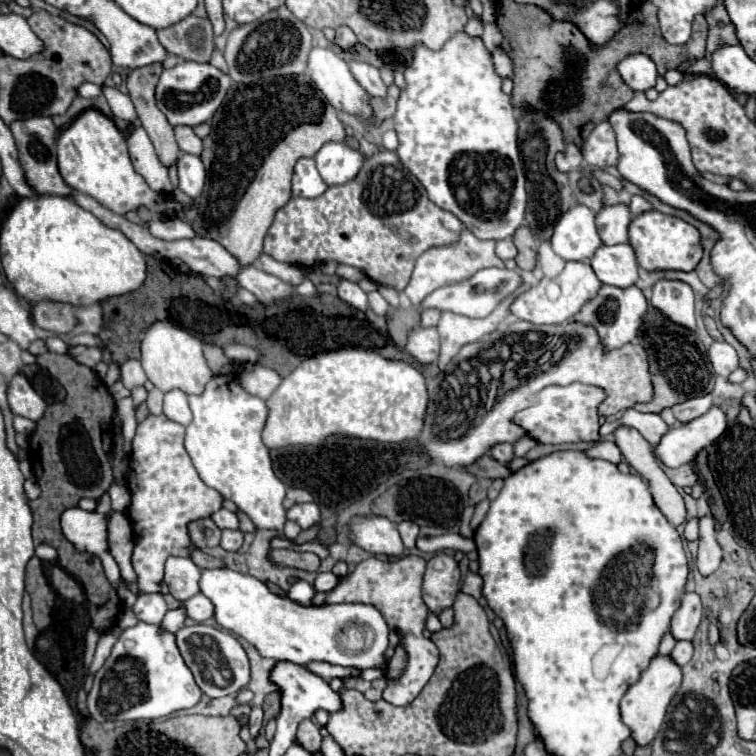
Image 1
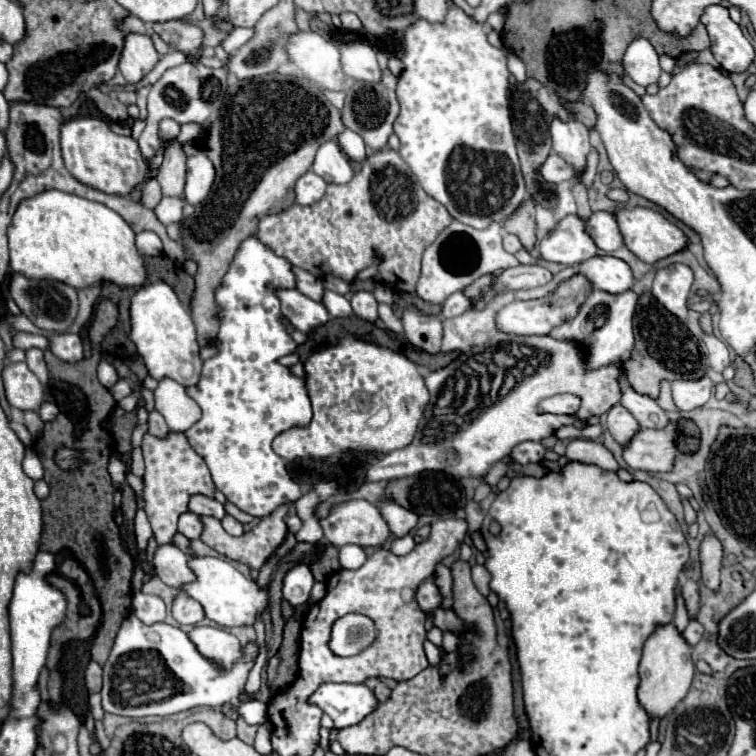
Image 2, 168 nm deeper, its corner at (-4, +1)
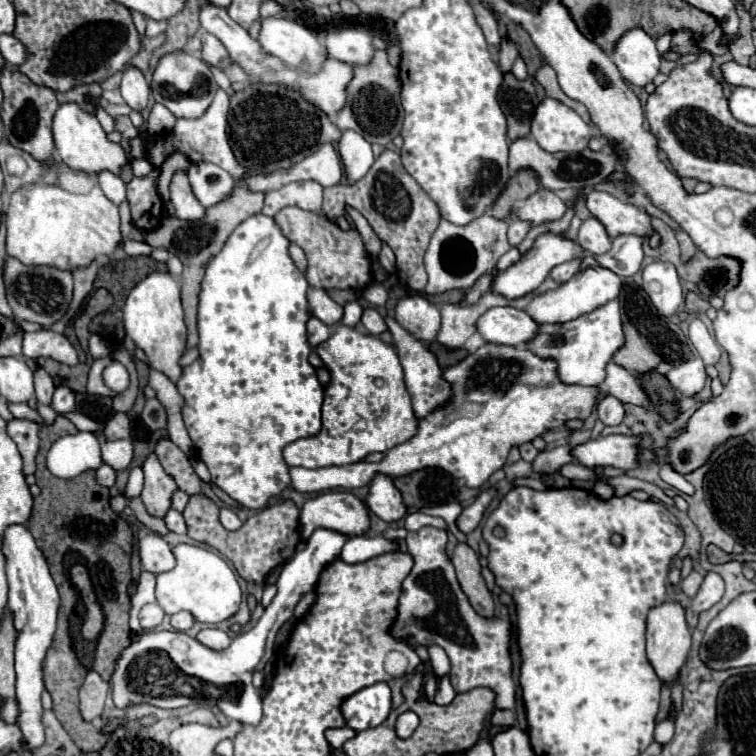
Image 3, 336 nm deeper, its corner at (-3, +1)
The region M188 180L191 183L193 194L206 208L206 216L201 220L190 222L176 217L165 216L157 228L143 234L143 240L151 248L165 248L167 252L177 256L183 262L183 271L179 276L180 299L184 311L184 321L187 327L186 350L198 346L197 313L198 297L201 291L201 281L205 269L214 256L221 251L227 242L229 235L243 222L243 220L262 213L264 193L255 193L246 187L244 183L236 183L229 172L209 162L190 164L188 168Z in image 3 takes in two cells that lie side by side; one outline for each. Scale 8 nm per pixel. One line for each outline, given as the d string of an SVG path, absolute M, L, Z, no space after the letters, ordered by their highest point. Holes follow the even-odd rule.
M209 162L190 164L188 180L193 194L206 209L229 198L236 185L229 172Z
M236 183L232 194L223 202L217 203L206 209L206 216L201 220L190 222L180 220L176 217L165 216L157 228L143 234L143 240L151 248L165 248L167 252L177 256L183 262L183 271L179 276L180 299L184 311L184 321L187 327L186 350L198 346L197 313L198 297L201 291L201 281L205 274L205 269L214 256L221 251L227 242L229 235L243 222L243 220L262 213L264 203L264 193L255 193L246 187L244 183Z

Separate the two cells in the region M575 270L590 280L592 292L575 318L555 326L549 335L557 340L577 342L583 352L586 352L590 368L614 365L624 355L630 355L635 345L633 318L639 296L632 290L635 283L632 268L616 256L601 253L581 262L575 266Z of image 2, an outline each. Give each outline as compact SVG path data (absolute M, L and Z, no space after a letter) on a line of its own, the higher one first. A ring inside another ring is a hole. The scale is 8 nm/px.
M599 254L575 266L584 274L592 289L605 290L610 294L620 294L633 288L635 283L632 268L616 256Z
M592 289L586 302L583 302L575 318L564 322L549 333L551 338L563 341L577 342L587 354L587 365L590 368L614 365L624 355L630 355L634 350L635 334L633 318L638 305L638 294L633 290L610 294L605 290Z

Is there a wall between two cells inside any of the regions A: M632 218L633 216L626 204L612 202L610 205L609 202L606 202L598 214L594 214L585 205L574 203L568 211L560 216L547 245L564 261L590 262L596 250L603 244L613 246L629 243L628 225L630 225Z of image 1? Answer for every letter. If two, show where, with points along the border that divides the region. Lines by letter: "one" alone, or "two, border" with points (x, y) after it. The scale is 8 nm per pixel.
A: two, border (596, 214), (594, 222), (598, 238), (602, 244)

